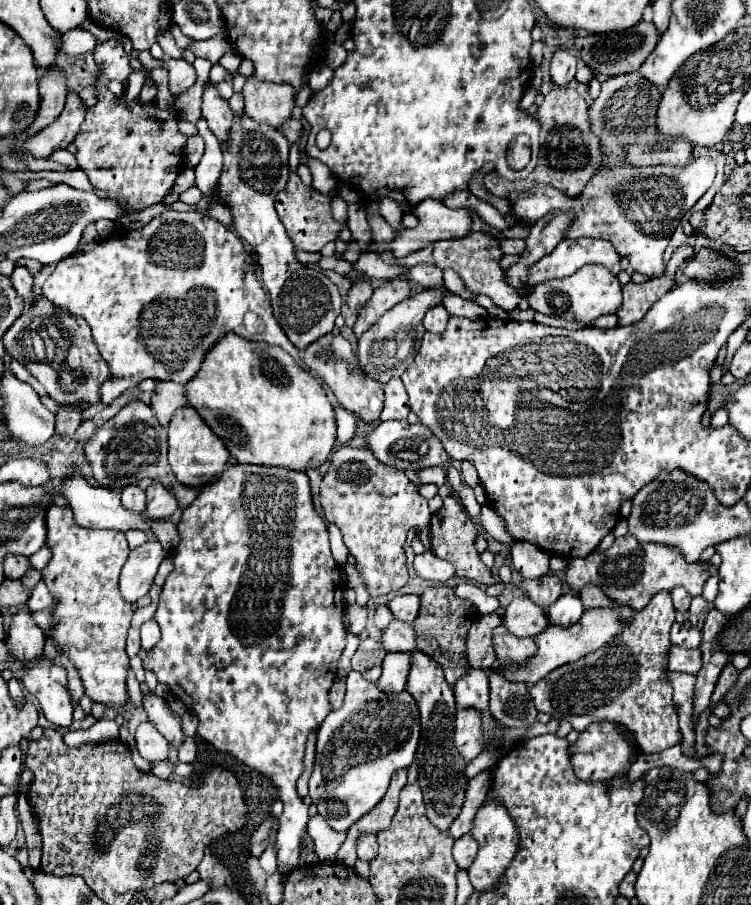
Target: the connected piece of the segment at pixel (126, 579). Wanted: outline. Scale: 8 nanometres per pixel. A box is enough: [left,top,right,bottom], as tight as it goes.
[120,541,166,607]

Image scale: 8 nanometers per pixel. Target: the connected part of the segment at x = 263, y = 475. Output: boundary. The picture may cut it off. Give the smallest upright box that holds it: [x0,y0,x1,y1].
[144,463,348,875]

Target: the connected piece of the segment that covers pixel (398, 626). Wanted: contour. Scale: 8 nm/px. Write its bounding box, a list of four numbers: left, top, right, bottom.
[382,619,416,653]

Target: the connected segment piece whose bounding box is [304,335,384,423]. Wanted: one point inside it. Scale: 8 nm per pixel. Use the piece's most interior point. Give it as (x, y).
(340, 371)

